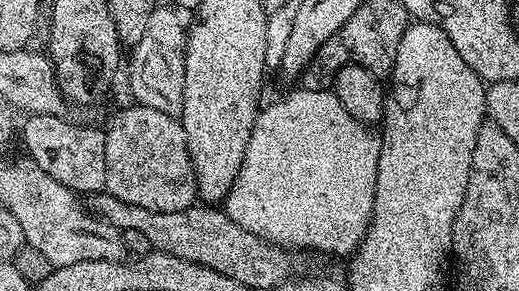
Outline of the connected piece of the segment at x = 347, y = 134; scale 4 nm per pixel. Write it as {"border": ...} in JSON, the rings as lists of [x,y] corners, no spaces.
{"border":[[[296,89],[290,93],[286,99],[281,99],[278,103],[262,106],[260,108],[255,125],[251,129],[251,141],[247,141],[247,149],[243,153],[243,165],[239,169],[239,177],[235,177],[235,185],[227,193],[223,204],[225,214],[235,221],[235,225],[243,225],[247,233],[255,233],[255,237],[263,237],[269,243],[274,243],[276,247],[292,249],[294,252],[300,251],[322,251],[325,255],[345,255],[352,256],[360,243],[365,240],[365,234],[369,228],[369,222],[373,216],[373,206],[375,205],[375,181],[377,180],[377,166],[379,165],[379,153],[381,145],[376,134],[372,135],[370,128],[366,124],[355,121],[347,109],[339,101],[339,97],[333,95],[332,90],[307,91]]]}

